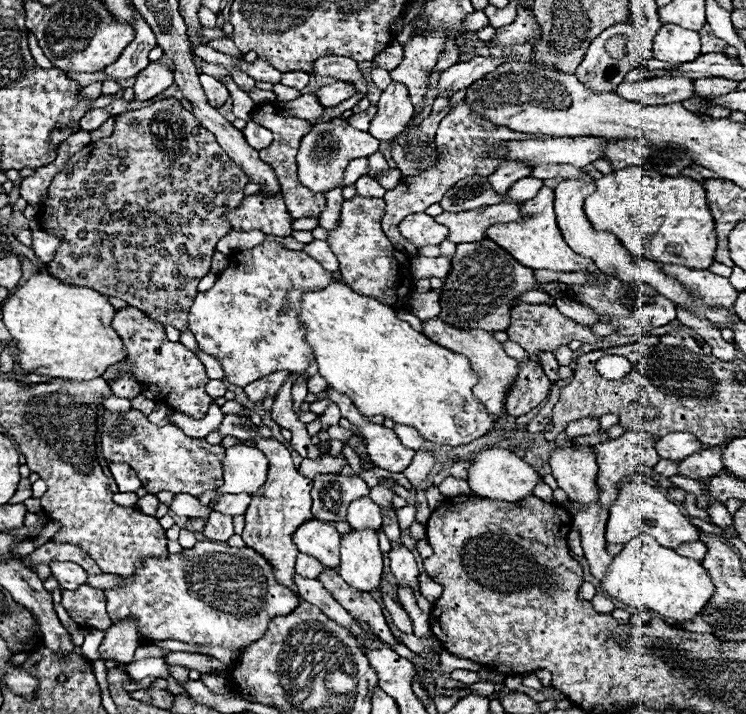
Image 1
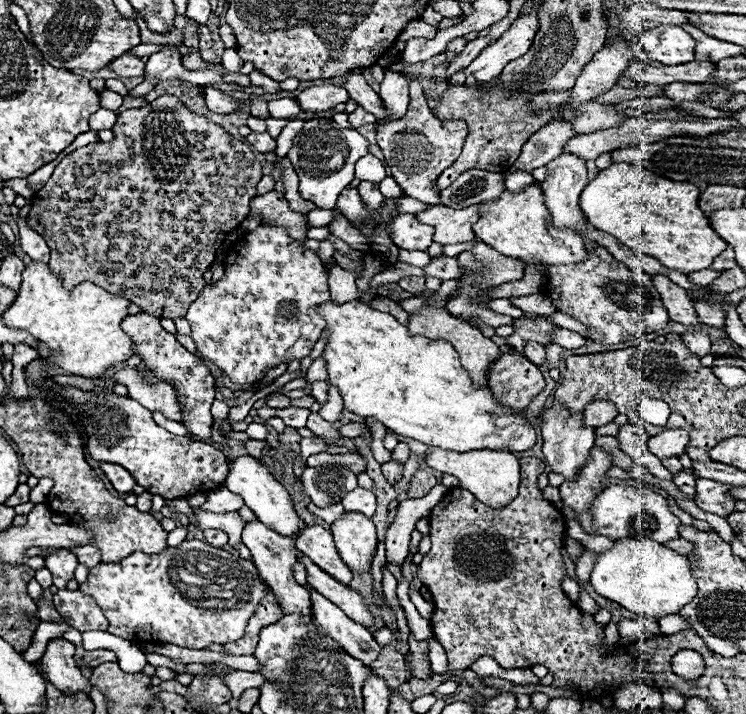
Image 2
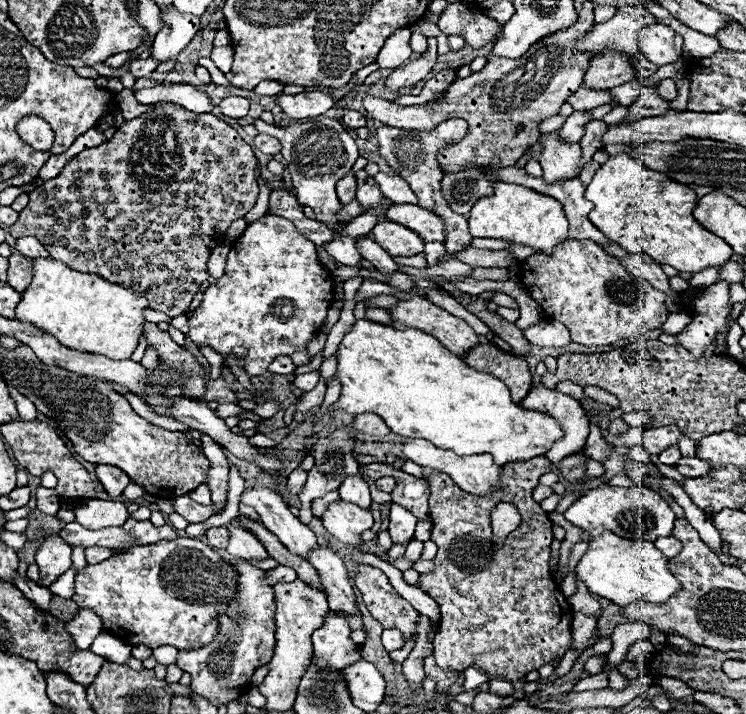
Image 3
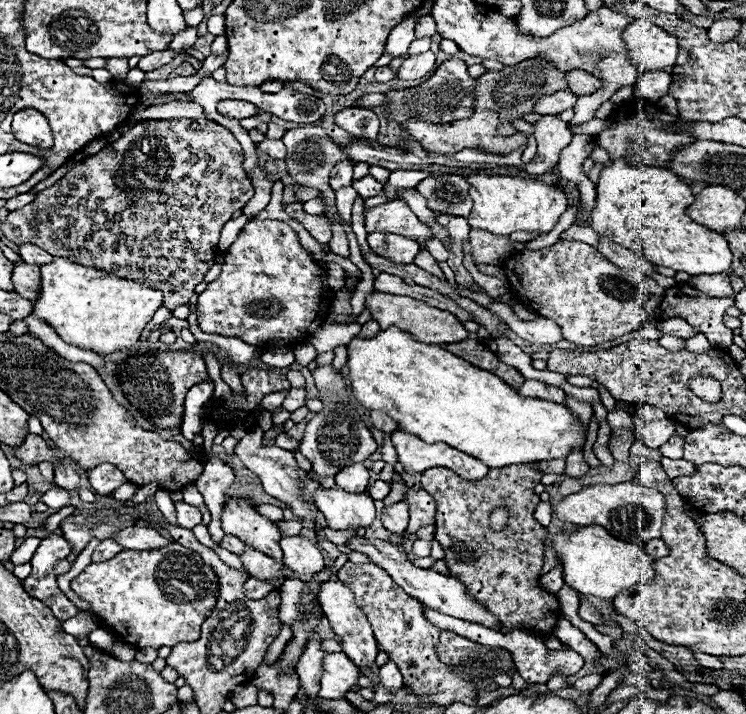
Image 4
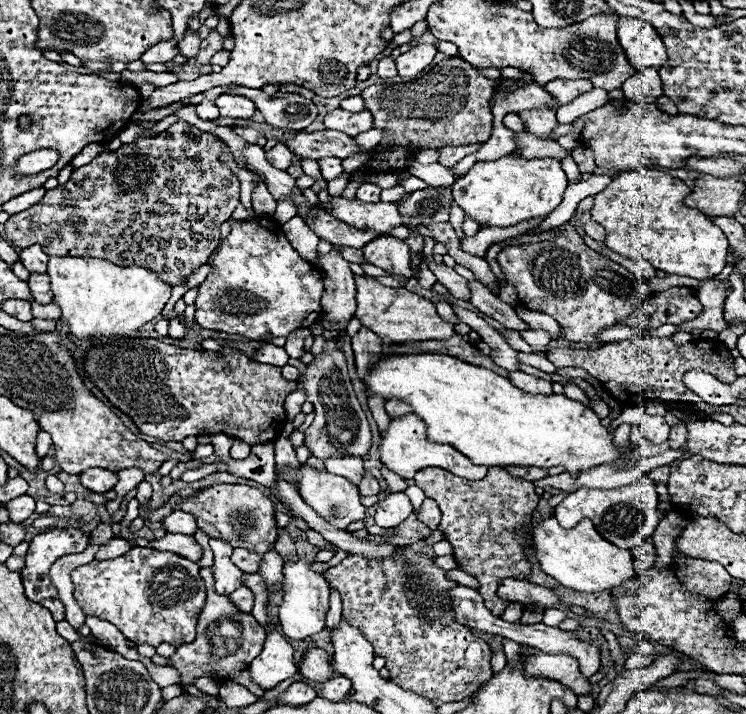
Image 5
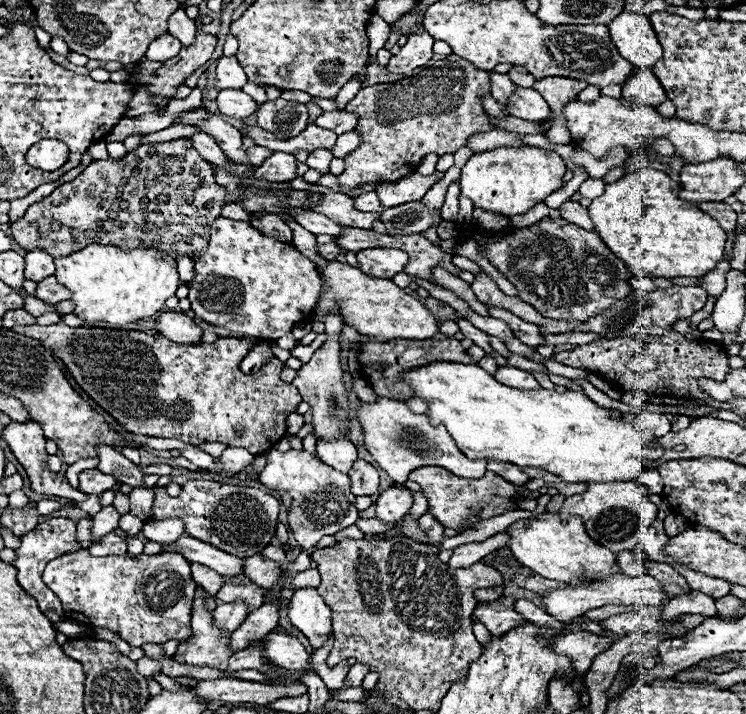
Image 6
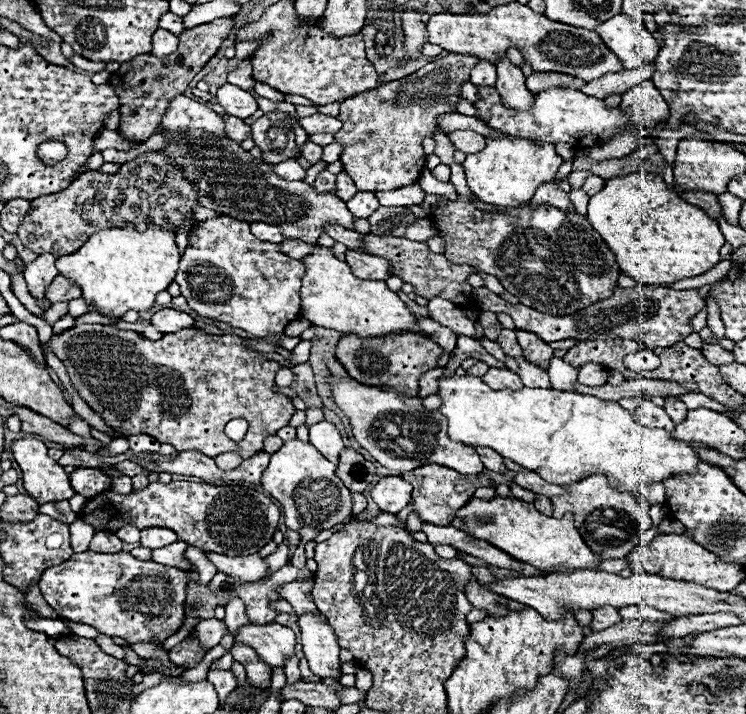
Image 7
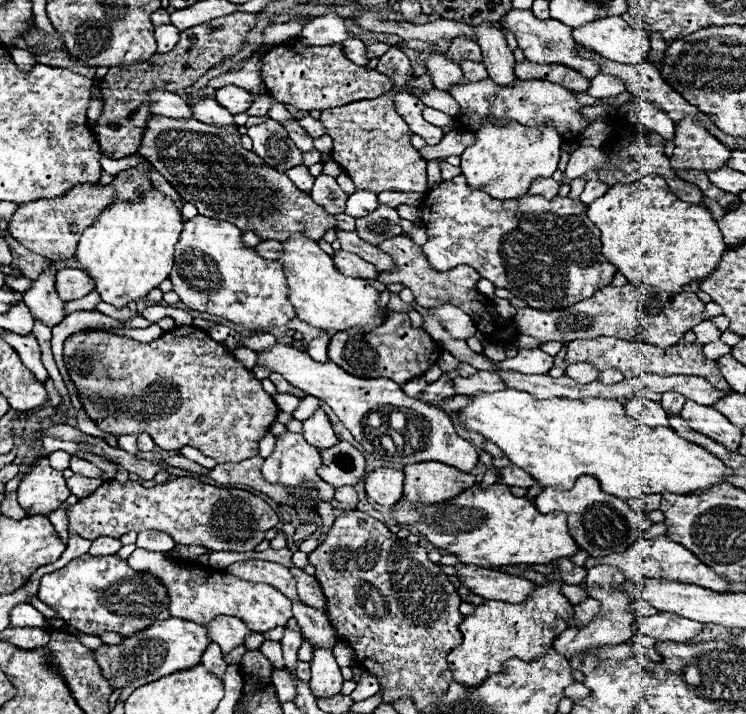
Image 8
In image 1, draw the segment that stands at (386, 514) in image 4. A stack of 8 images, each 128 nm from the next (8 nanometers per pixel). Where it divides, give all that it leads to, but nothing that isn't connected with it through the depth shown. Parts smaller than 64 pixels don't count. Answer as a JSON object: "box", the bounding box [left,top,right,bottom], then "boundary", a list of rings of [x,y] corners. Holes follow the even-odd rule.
{"box":[390,546,418,586],"boundary":[[[392,546],[390,550],[390,570],[398,584],[410,586],[418,584],[418,568],[412,552],[406,546]]]}

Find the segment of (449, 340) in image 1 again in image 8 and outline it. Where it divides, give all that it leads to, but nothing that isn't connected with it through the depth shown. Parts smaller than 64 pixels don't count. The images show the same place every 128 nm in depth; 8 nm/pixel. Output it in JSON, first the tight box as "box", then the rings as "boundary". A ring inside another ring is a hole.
{"box":[278,234,388,330],"boundary":[[[292,234],[282,240],[282,256],[278,262],[284,268],[288,280],[288,300],[294,306],[296,316],[302,322],[308,322],[322,330],[348,330],[360,326],[364,330],[372,330],[382,322],[382,316],[388,308],[380,308],[376,302],[380,294],[366,284],[362,278],[350,278],[340,274],[334,268],[332,258],[318,248],[318,244],[302,234]]]}

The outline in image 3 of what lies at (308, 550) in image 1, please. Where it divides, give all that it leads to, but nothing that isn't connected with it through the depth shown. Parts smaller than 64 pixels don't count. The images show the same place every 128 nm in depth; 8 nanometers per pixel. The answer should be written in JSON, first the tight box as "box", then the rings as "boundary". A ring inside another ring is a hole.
{"box":[308,546,360,616],"boundary":[[[318,546],[310,552],[308,562],[318,570],[330,610],[342,616],[358,614],[360,610],[356,606],[356,596],[348,580],[348,572],[342,564],[342,558],[332,548]]]}

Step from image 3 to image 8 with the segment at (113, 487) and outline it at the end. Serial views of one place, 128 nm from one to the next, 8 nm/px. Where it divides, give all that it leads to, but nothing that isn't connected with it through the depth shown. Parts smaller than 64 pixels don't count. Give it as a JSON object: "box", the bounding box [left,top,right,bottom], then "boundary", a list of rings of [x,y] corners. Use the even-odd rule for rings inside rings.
{"box":[66,474,104,498],"boundary":[[[74,474],[72,478],[66,480],[66,486],[70,488],[70,492],[76,498],[88,498],[104,480],[90,480],[90,478],[80,478],[78,474]]]}

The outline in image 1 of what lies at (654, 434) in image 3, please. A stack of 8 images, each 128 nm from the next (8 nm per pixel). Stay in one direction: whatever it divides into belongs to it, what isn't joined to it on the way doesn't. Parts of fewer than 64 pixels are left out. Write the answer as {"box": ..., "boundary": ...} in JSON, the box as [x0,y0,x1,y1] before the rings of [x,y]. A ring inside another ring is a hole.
{"box":[656,432,702,462],"boundary":[[[670,432],[656,440],[658,456],[666,458],[666,460],[674,460],[674,462],[680,462],[700,450],[702,450],[702,446],[700,446],[698,438],[688,432]]]}

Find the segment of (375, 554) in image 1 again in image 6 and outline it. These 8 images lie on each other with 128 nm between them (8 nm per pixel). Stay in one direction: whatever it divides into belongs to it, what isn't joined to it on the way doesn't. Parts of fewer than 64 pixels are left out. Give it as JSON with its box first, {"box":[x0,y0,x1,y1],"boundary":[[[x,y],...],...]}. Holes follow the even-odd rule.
{"box":[258,450,358,552],"boundary":[[[268,450],[266,468],[260,472],[258,482],[270,490],[286,492],[292,498],[292,508],[288,510],[288,528],[292,530],[292,536],[302,552],[314,548],[322,536],[332,536],[358,520],[358,510],[354,506],[356,496],[350,492],[348,476],[324,464],[316,454],[306,450]]]}

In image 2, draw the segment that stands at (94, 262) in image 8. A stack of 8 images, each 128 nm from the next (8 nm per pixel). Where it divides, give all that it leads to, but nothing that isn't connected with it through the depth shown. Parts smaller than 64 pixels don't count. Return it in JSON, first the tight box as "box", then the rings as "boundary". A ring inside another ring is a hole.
{"box":[2,260,132,378],"boundary":[[[32,260],[22,272],[22,288],[14,304],[2,314],[6,326],[28,330],[34,338],[48,344],[58,352],[54,360],[46,360],[50,366],[64,368],[70,374],[96,378],[116,362],[126,362],[132,352],[132,338],[120,328],[128,316],[130,300],[120,294],[110,294],[92,282],[80,282],[72,290],[66,290],[62,278],[52,274],[50,266]]]}

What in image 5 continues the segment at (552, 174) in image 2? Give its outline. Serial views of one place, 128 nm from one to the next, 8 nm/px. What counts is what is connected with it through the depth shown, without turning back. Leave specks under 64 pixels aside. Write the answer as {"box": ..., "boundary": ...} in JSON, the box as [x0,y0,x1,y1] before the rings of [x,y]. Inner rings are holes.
{"box":[518,108,558,138],"boundary":[[[538,108],[538,110],[522,110],[518,116],[524,120],[524,130],[546,138],[548,132],[552,132],[558,122],[556,122],[556,112],[550,108]]]}

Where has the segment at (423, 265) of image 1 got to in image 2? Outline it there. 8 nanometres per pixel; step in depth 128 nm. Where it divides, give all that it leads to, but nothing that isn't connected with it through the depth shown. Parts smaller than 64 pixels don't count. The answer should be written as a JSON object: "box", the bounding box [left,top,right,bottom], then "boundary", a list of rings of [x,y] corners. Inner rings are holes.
{"box":[424,258,464,280],"boundary":[[[438,258],[438,260],[430,260],[430,264],[424,268],[426,276],[436,276],[440,280],[452,280],[452,278],[460,278],[464,274],[464,268],[458,264],[456,258]]]}

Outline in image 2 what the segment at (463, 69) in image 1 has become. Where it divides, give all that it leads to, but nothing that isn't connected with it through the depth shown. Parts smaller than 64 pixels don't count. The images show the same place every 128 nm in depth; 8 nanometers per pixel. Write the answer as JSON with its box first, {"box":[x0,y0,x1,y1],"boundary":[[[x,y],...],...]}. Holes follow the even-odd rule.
{"box":[462,2,542,82],"boundary":[[[542,2],[532,4],[528,14],[518,16],[512,22],[512,26],[502,34],[502,38],[490,46],[486,46],[478,54],[478,58],[472,60],[472,64],[468,68],[464,68],[462,72],[466,76],[474,76],[478,82],[488,82],[488,80],[496,78],[496,74],[500,74],[500,70],[508,62],[512,62],[512,60],[520,58],[524,52],[528,52],[528,48],[538,32],[538,26],[540,26],[540,18],[538,18],[540,6],[542,6]]]}

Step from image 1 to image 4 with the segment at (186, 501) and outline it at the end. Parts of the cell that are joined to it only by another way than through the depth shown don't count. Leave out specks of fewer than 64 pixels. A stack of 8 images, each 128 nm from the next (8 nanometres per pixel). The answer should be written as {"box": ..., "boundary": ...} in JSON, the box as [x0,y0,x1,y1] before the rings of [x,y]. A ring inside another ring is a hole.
{"box":[240,546,286,582],"boundary":[[[246,546],[246,552],[240,556],[240,560],[252,578],[258,578],[264,582],[274,582],[274,580],[286,578],[286,574],[282,572],[284,570],[282,562],[278,562],[266,554],[260,554],[258,550],[252,550],[250,546]]]}

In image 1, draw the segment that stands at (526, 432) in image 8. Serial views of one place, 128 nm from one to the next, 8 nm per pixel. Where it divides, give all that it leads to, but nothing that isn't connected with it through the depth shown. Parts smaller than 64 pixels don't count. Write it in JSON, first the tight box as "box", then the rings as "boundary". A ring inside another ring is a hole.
{"box":[300,282,496,446],"boundary":[[[334,282],[324,290],[302,294],[300,322],[306,328],[306,340],[314,350],[320,374],[326,378],[328,386],[340,394],[346,394],[362,416],[382,414],[396,424],[416,428],[424,440],[442,446],[470,444],[494,428],[496,416],[492,416],[486,406],[472,396],[476,376],[470,370],[468,358],[462,354],[452,354],[452,350],[442,348],[424,334],[412,330],[408,322],[396,318],[390,306],[370,296],[356,294],[346,284]]]}

